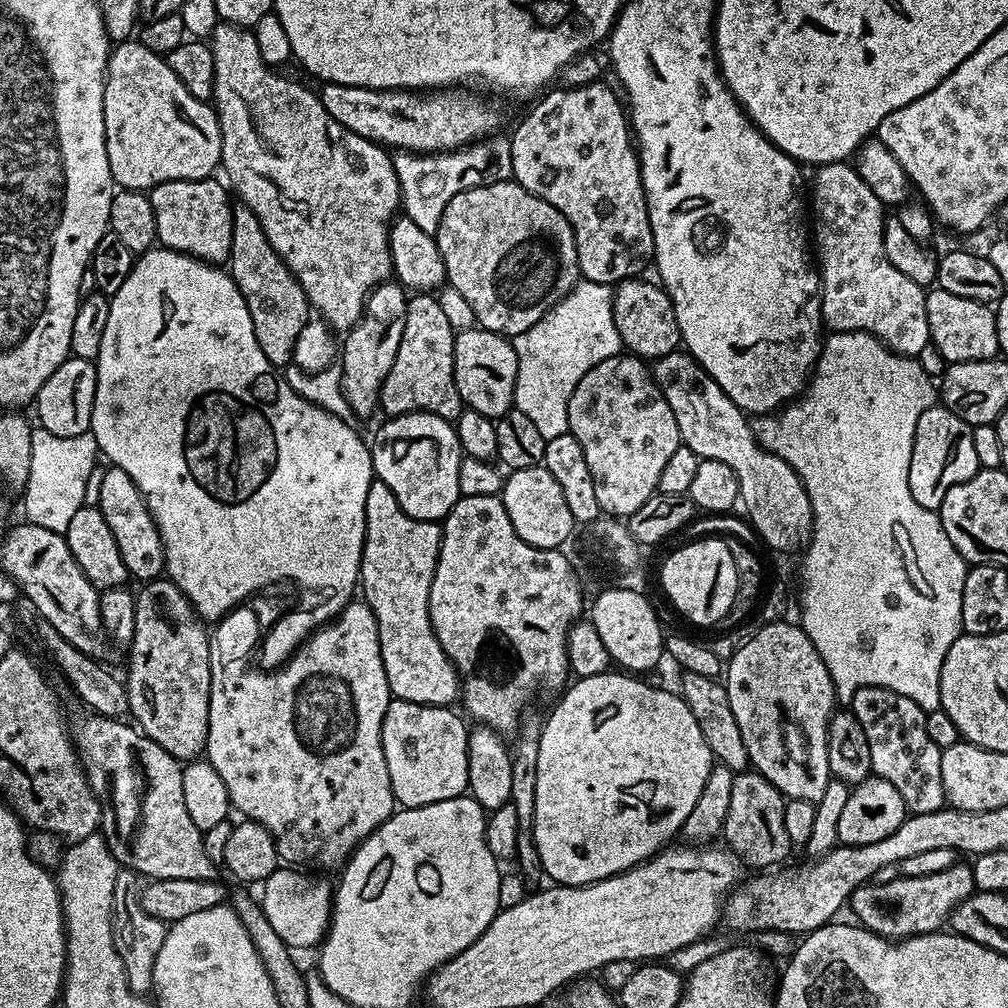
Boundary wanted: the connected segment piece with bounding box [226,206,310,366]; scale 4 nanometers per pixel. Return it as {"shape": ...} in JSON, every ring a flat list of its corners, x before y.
{"shape":[[243,206,232,209,232,245,226,268,232,273,238,290,242,290,242,298,246,298,246,310,250,310,254,338,258,338,262,354,266,354,273,366,291,365,298,334,302,334,310,319,310,305,294,274,278,258,274,246,270,246,262,222,254,218,254,210]]}

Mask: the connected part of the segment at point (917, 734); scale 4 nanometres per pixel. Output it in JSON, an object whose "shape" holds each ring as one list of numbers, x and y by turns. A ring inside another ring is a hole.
{"shape":[[878,686,859,688,850,701,850,711,856,715,870,742,870,758,875,775,882,777,898,794,902,794,905,809,920,815,937,812,945,807,944,787,942,786,942,751,934,746,934,741,926,731,928,713,910,702,906,694,894,694]]}

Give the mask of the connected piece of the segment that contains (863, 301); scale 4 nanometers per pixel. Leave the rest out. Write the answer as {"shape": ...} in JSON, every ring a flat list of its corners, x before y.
{"shape":[[822,164,815,169,816,181,812,184,812,192,810,188,810,232,814,237,814,260,818,265,820,274,820,291,822,299,820,302,820,314,825,325,829,324,832,332,869,332,874,338,881,340,885,346,892,352,897,352,899,356,919,357,920,351,925,347,929,347,930,326,926,318,926,302,924,301,926,292,920,286,906,286,906,281,902,274,898,274,898,270,894,270,894,266,890,266,890,258,886,258,886,250,884,249,884,222,886,219,885,209,882,207,880,199,870,190,870,186,853,182,848,184,848,180,843,176,837,165]]}

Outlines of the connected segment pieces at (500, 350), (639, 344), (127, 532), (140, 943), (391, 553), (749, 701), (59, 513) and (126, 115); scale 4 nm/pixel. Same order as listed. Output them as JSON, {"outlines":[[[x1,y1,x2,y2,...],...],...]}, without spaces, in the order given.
{"outlines":[[[479,326,457,331,454,342,454,382,464,408,489,416,494,422,514,407,518,354,512,340]],[[645,278,621,280,612,293,614,302,614,326,618,326,621,345,631,355,655,362,681,347,678,318,674,318,674,306,668,293,659,283,652,284]],[[115,466,104,468,102,490,98,495,98,507,102,518,110,525,114,533,114,542,118,542,118,554,122,554,122,562,126,562,126,570,133,581,147,582,155,580,165,571,164,547,158,534,158,526,130,474]],[[131,870,120,871,114,882,112,895,112,933,118,958,122,958,122,966,126,970,126,982,130,984,130,990,141,994,152,992,154,958,158,958,158,950,162,950,165,931,165,921,154,918,144,909,142,884,137,873]],[[373,479,366,493,366,538,360,563,359,591,378,622,378,642,393,697,430,706,452,706,461,699,462,685,430,622,430,586,438,566,441,525,410,518,386,482]],[[764,622,726,664,726,687,730,698,730,710,738,721,742,742,746,742,749,765,766,777,785,798,805,800,811,804,826,794,830,779,828,761,828,721,838,704,836,687,826,670,826,662,814,650,814,642,805,634,799,623]],[[41,426,31,432,30,478,22,493,25,516,29,523,63,535,74,514,84,506,88,478,98,466,100,451,91,431,80,436,64,437,52,434]],[[129,38,121,40,109,51,108,72,104,75,104,121,106,122,106,158,110,158,110,174,116,179,121,189,135,188,137,190,151,190,162,182,171,180,207,180,212,172,221,167,220,155,222,154,222,130,216,117,215,107,209,101,194,98,186,86,182,86,182,78,170,70,167,59,161,53,150,50,139,39]]]}

